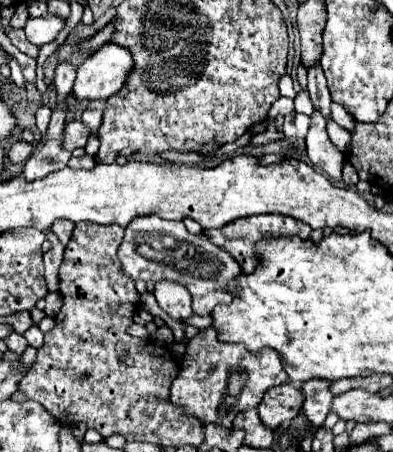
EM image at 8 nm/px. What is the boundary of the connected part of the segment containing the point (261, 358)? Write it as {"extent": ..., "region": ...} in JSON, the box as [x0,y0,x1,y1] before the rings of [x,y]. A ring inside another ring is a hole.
{"extent":[171,327,289,429],"region":[[[215,327],[201,329],[193,339],[185,345],[185,355],[181,363],[181,371],[171,385],[171,403],[181,407],[185,413],[197,417],[203,425],[217,423],[227,429],[233,429],[233,419],[243,409],[253,409],[261,403],[265,391],[269,387],[277,387],[287,383],[289,377],[281,365],[281,357],[275,349],[261,349],[257,353],[245,349],[243,343],[225,343],[219,341]],[[231,375],[241,375],[243,385],[237,395],[227,391]]]}

